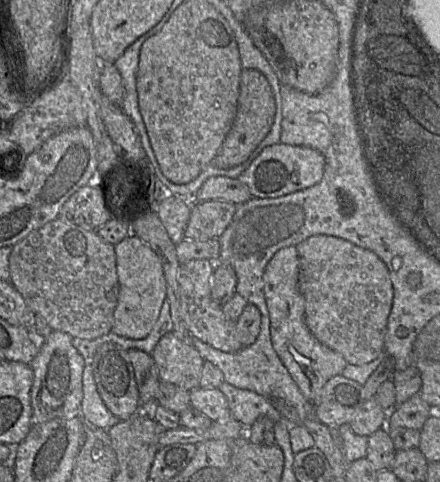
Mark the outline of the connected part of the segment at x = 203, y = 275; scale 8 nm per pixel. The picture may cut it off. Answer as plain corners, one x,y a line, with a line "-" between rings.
191,260
179,265
180,316
192,336
222,352
238,352
243,346
238,339
235,322
229,321
222,307
211,299
210,282
214,269
215,263
210,260

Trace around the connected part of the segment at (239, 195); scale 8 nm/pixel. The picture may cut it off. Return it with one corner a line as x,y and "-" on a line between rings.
210,177
197,191
194,202
221,201
239,205
253,196
248,187
238,179
228,177

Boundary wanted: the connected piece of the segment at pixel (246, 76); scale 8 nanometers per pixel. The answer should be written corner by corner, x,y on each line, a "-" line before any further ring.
242,69
239,89
236,116
222,146
212,160
212,164
220,169
230,169
245,162
267,136
274,121
274,95
268,81
259,71

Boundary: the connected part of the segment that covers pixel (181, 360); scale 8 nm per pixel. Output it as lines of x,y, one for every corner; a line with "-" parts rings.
168,332
157,342
151,356
161,381
188,392
199,387
204,360
191,341

